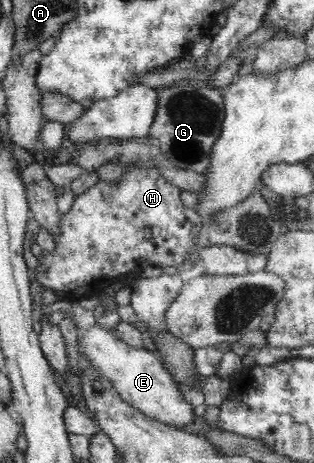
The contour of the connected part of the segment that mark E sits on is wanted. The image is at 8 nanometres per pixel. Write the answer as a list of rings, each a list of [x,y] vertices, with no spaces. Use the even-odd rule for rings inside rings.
[[[97,324],[85,332],[80,332],[80,335],[84,339],[80,339],[79,351],[112,381],[121,399],[140,409],[150,419],[165,424],[174,423],[174,427],[182,427],[182,430],[187,431],[202,428],[199,426],[200,418],[196,415],[196,409],[182,397],[183,390],[178,386],[178,380],[154,351],[128,345],[118,339],[114,331],[106,330]]]

